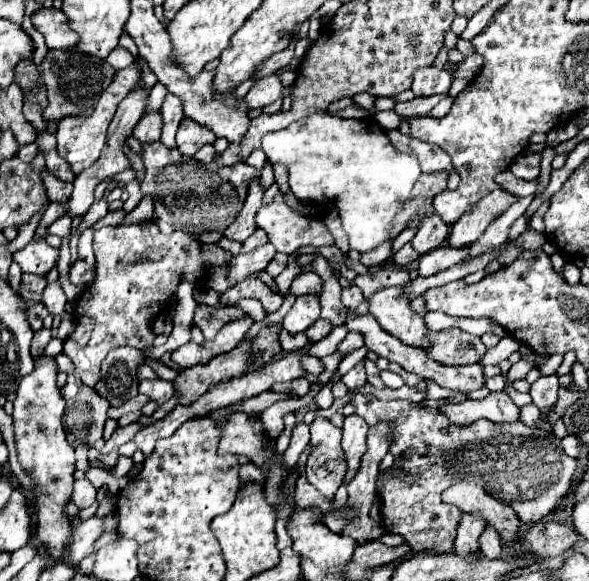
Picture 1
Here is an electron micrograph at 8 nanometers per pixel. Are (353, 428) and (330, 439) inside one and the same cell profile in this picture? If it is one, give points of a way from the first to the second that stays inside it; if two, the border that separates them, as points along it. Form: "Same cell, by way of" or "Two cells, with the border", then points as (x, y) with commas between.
Two cells, with the border (341, 427), (343, 429), (341, 446), (344, 452), (344, 457), (347, 461), (347, 471), (345, 480)

